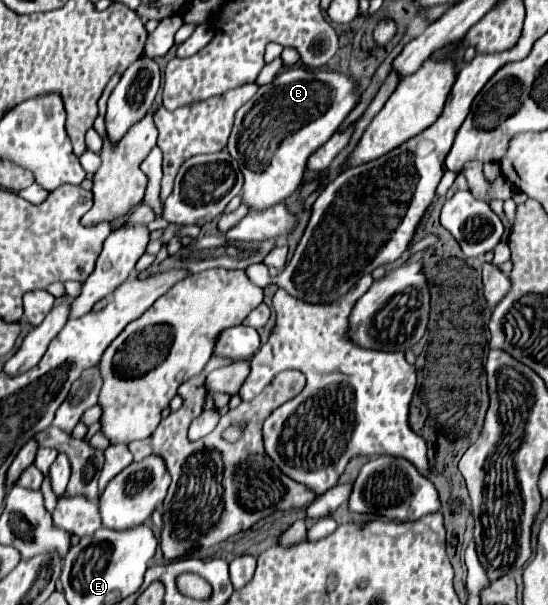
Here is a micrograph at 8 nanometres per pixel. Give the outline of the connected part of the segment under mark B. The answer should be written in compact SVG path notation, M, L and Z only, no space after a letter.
M287 68L287 70L277 74L273 82L261 86L253 96L253 100L249 100L241 110L237 110L233 132L227 144L231 156L239 162L239 168L245 178L243 202L253 210L265 210L273 204L279 204L301 186L307 158L337 132L337 128L347 118L347 114L359 102L359 96L355 94L357 82L349 74L341 74L335 70L311 72L305 68Z

